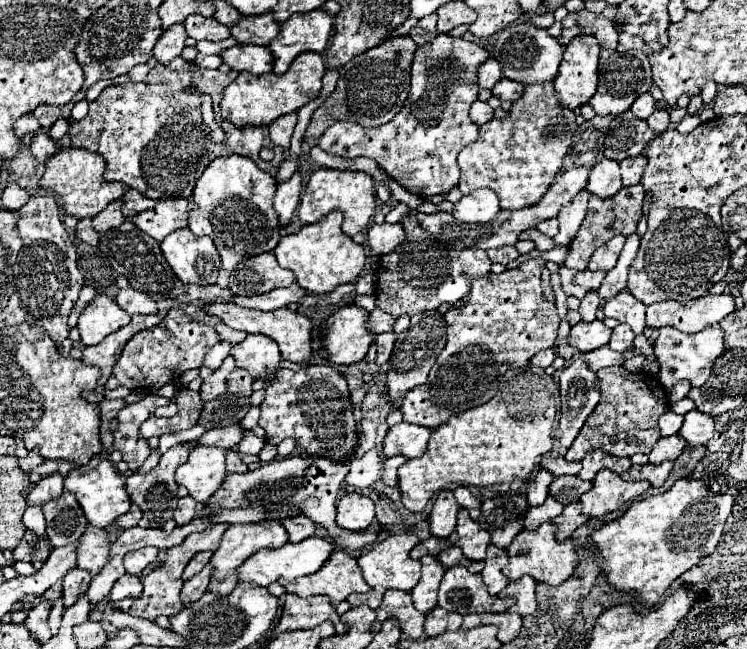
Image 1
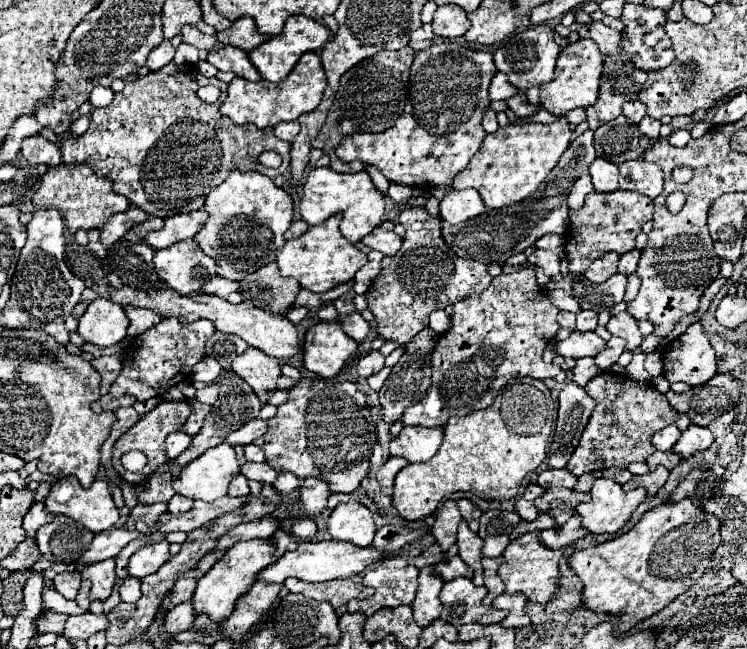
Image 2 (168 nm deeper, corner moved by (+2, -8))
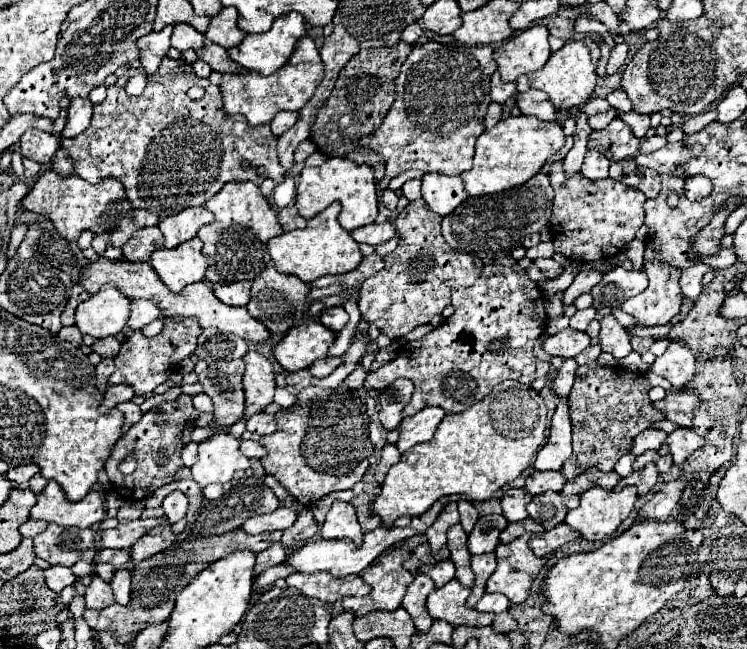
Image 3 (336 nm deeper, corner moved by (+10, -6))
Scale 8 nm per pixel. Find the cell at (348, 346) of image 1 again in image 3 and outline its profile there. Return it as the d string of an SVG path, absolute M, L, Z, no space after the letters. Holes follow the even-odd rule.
M308 319L306 323L292 327L286 337L274 345L272 355L284 371L300 371L310 367L316 359L328 357L328 347L334 339L336 335L318 319Z

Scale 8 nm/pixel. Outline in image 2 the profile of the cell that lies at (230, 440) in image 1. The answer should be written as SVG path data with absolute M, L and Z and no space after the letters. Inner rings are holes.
M252 419L252 421L248 421L242 429L230 433L224 441L226 441L228 445L232 445L232 447L236 447L236 445L248 445L248 443L252 443L256 437L262 437L262 435L266 433L266 429L268 429L266 421L262 421L262 419Z

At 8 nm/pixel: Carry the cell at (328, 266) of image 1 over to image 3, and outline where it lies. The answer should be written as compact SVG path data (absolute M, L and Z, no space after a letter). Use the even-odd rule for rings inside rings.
M332 203L324 213L318 213L316 217L308 219L308 225L304 229L294 229L288 233L282 233L280 237L274 237L268 241L270 257L280 273L296 275L304 283L312 283L324 275L340 275L346 271L356 269L362 261L360 245L350 237L346 229L338 223L340 203Z

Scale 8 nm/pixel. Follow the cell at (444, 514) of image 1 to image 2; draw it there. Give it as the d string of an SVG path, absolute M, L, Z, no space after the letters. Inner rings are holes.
M444 501L430 527L430 533L434 535L434 539L442 551L448 551L450 545L456 543L456 529L458 529L460 519L462 519L462 515L456 507L456 501Z

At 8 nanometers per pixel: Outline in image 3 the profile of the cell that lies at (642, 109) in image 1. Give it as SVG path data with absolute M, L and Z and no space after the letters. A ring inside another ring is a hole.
M622 89L612 91L612 93L606 97L606 101L608 101L616 111L630 111L630 109L632 109L632 103L630 103L628 95L626 95Z

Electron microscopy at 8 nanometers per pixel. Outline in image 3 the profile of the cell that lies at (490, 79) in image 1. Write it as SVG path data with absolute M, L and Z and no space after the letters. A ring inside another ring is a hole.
M496 71L494 75L492 75L492 101L496 101L496 103L504 103L510 95L514 95L516 93L516 83L504 83L502 79L500 79L500 73Z

